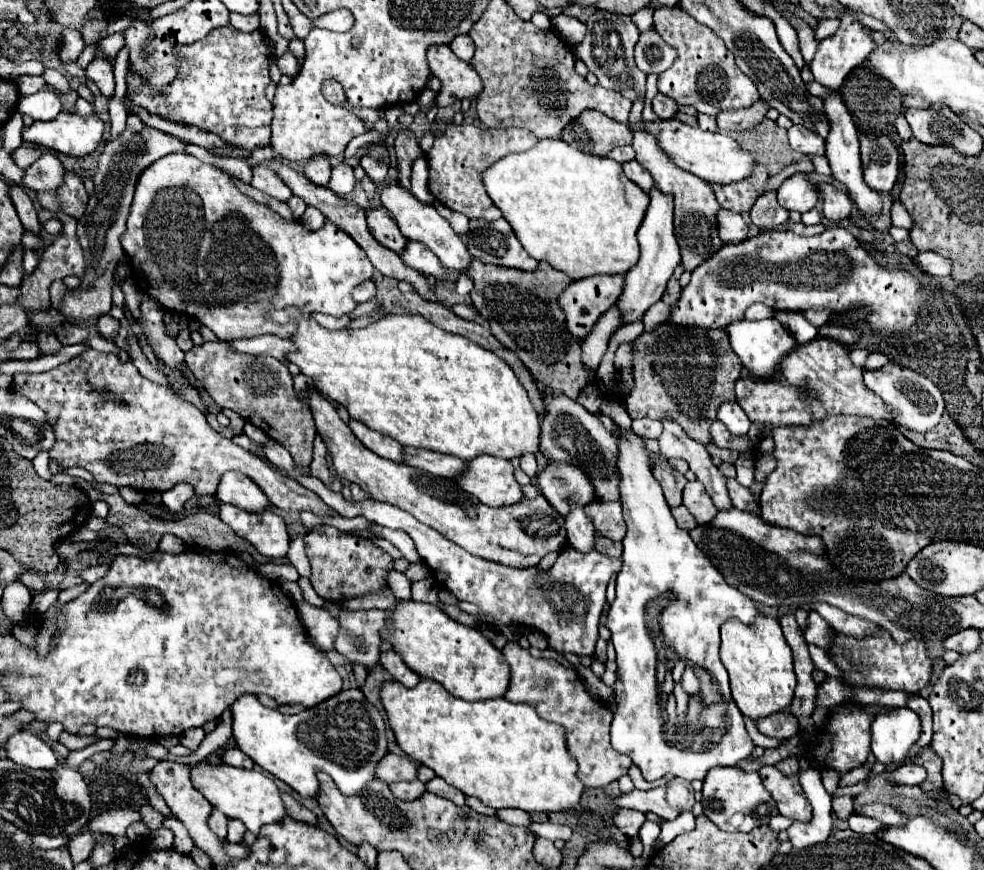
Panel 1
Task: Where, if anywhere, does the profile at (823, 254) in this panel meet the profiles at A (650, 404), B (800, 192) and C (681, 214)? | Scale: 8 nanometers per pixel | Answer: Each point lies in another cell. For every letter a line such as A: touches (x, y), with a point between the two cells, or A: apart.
A: touches (696, 324)
B: apart
C: touches (708, 258)

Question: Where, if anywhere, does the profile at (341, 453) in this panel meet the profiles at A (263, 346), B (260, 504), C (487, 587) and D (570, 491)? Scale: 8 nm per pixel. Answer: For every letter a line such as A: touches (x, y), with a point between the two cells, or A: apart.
A: apart
B: apart
C: touches (434, 529)
D: touches (551, 505)

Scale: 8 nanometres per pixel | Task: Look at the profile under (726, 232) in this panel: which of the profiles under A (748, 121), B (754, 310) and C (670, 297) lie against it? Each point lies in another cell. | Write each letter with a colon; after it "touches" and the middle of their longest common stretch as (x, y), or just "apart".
A: apart
B: apart
C: apart

